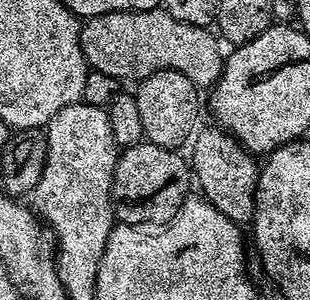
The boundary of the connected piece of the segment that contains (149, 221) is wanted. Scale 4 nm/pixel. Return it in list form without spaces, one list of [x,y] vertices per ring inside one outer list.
[[[148,141],[137,142],[119,153],[114,169],[114,216],[119,223],[139,228],[165,224],[176,216],[192,190],[192,171],[178,150],[160,148]]]

